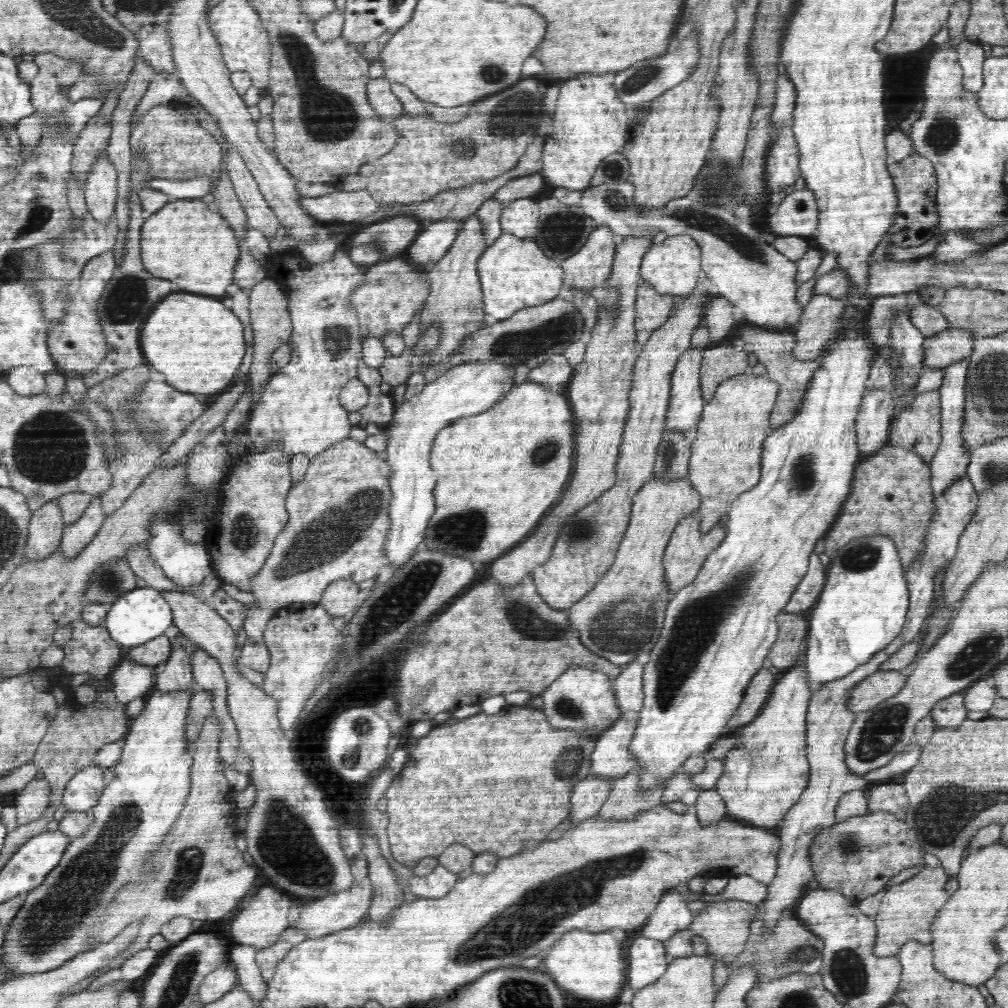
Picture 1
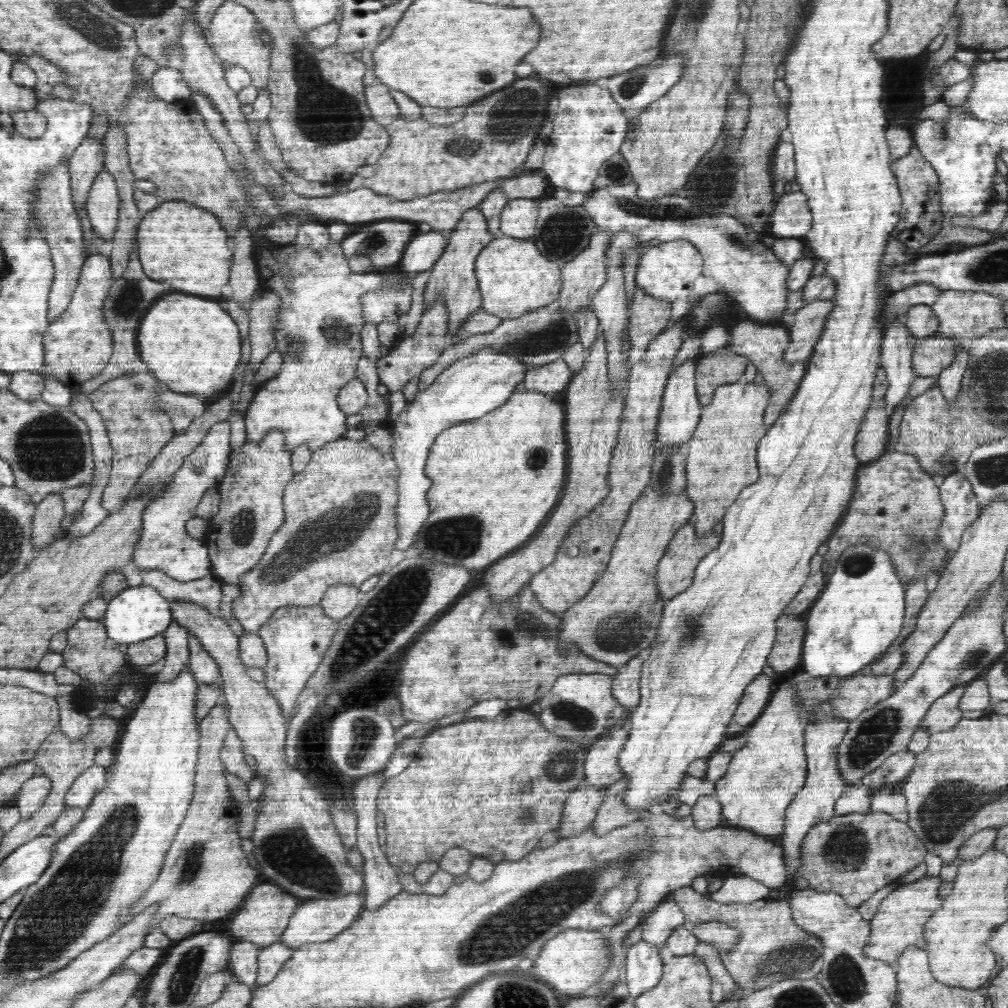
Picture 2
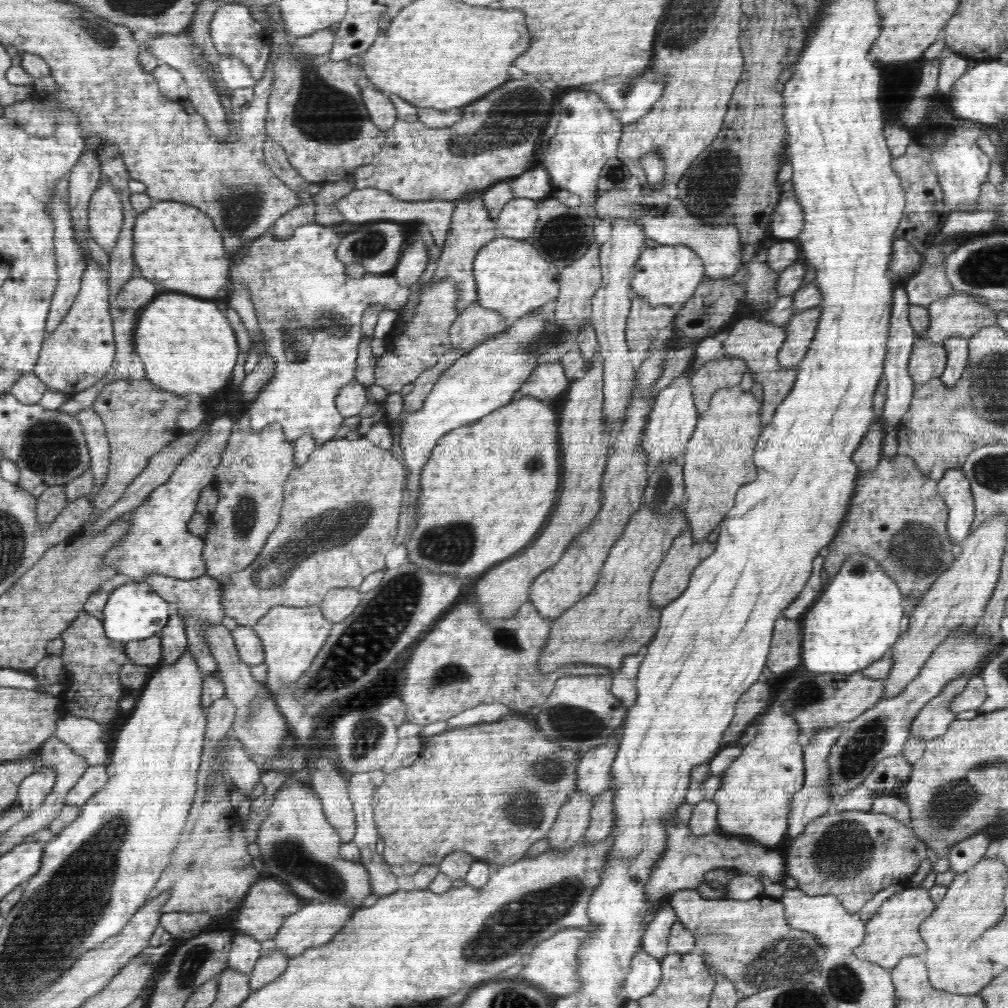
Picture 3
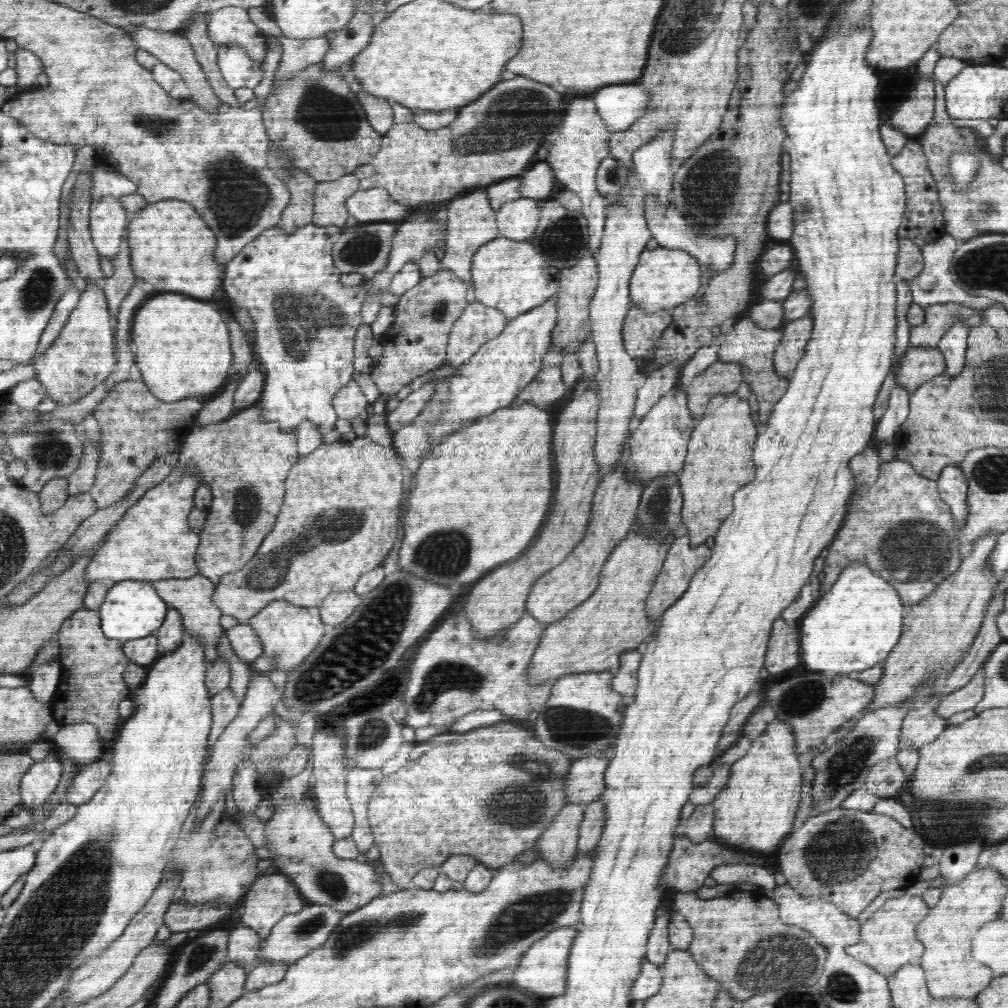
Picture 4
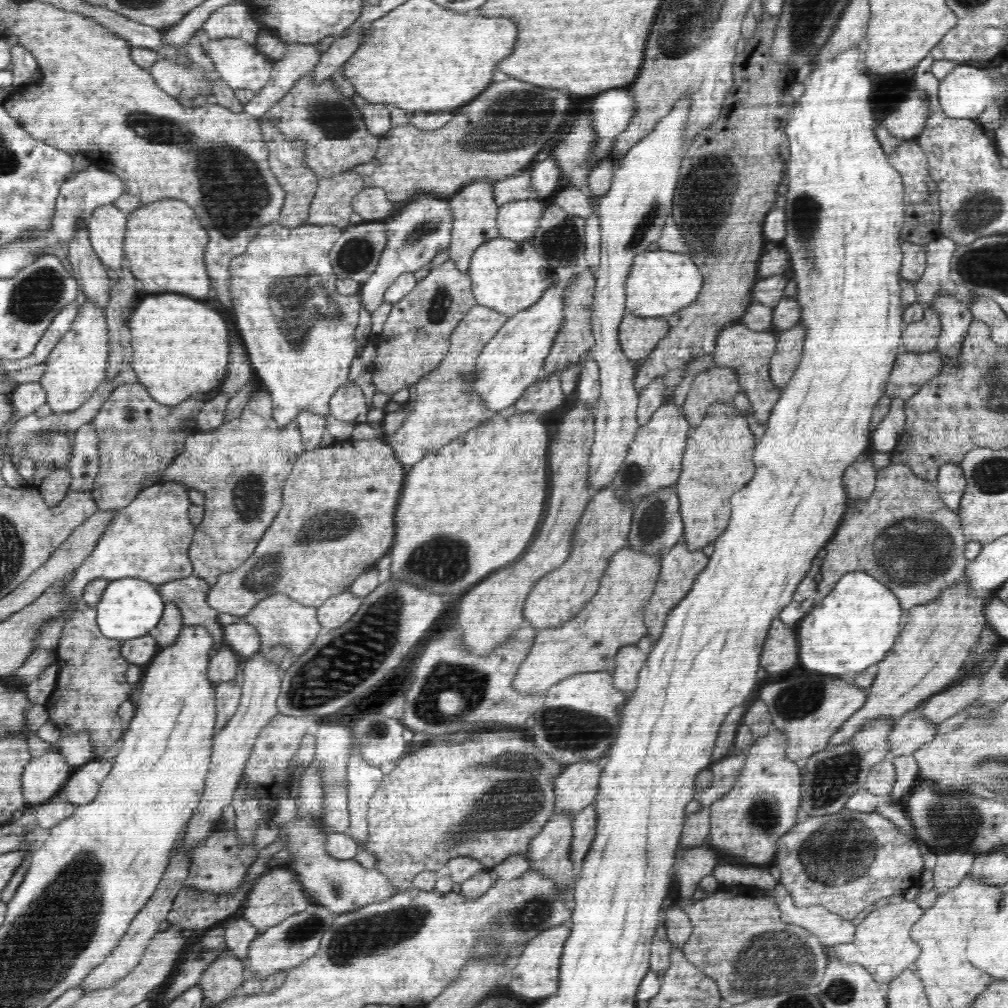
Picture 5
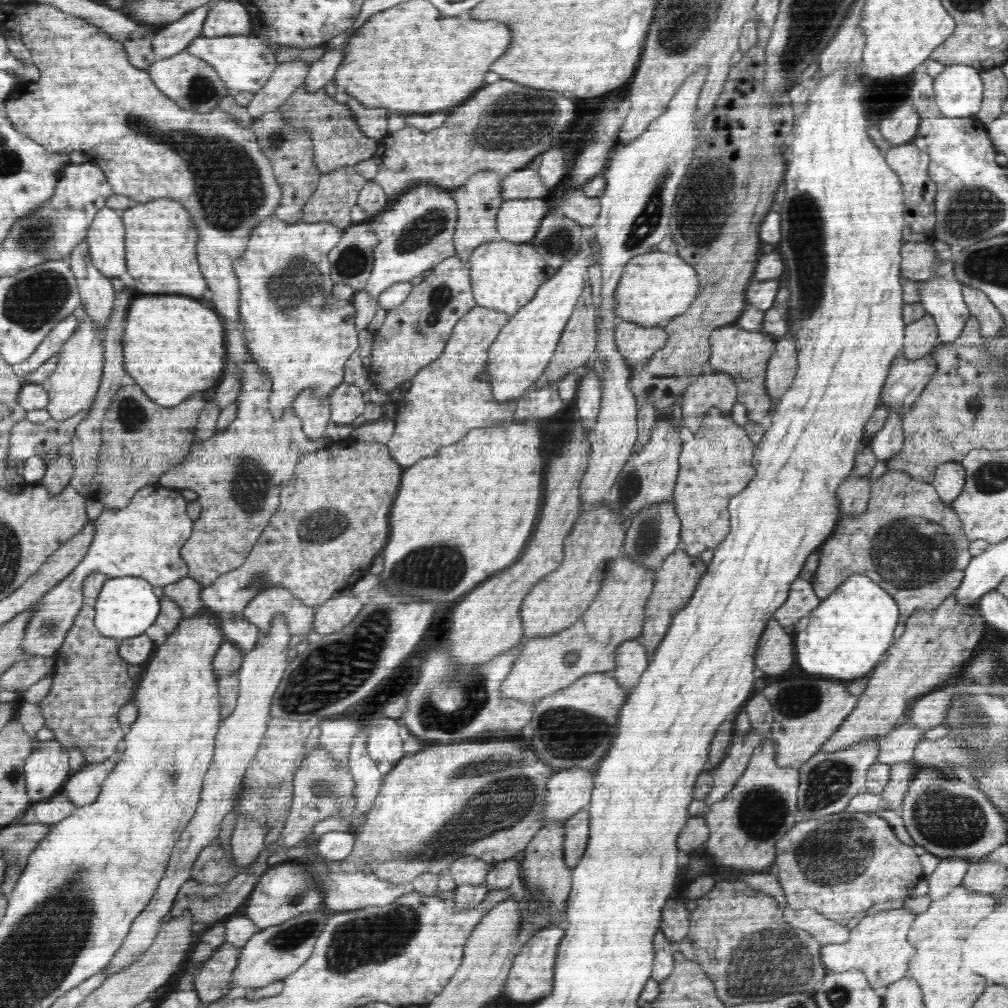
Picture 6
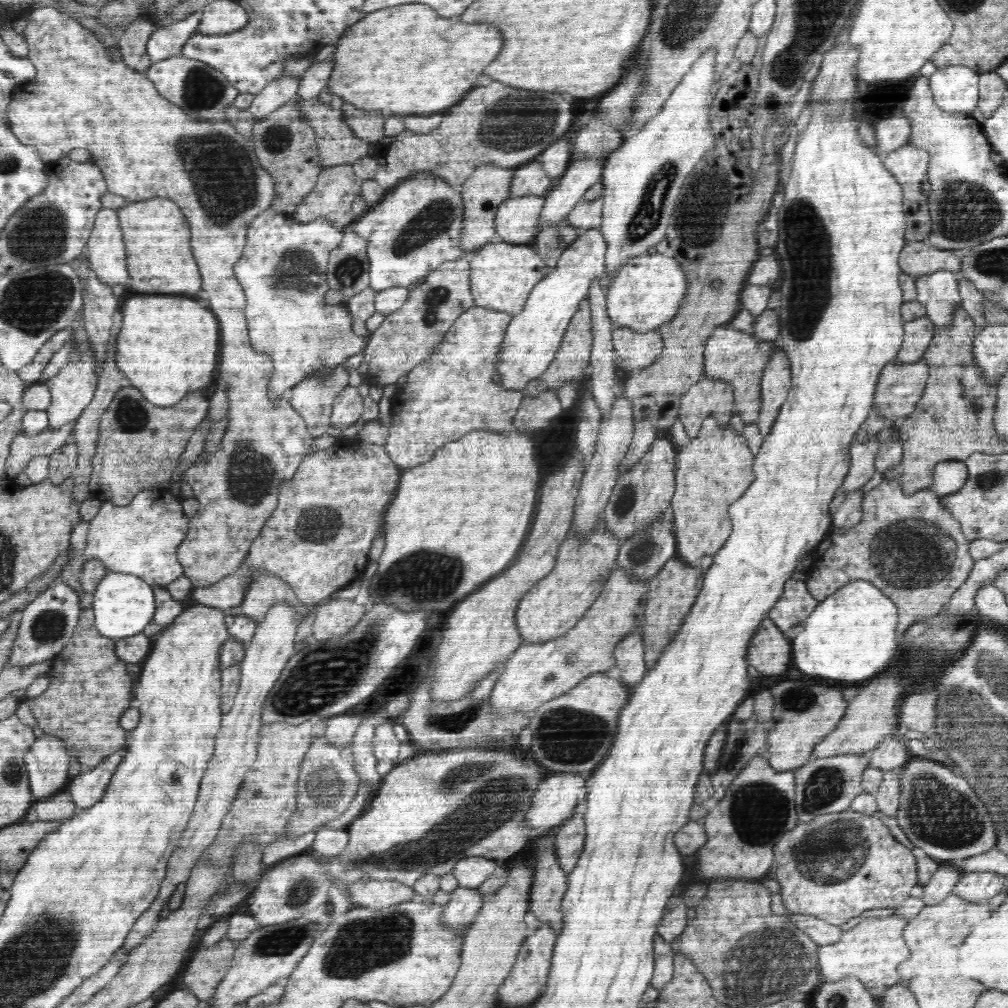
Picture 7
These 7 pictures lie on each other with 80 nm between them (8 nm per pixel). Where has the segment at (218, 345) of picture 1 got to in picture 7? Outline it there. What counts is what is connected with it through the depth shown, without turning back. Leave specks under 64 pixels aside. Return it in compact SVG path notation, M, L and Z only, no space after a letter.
M134 296L128 302L124 302L124 318L122 318L121 326L122 328L119 330L120 338L116 339L115 344L116 354L120 354L120 356L115 358L116 366L120 366L119 369L126 376L129 386L136 386L143 394L143 397L148 399L148 402L151 402L152 405L161 407L175 405L188 392L204 388L204 386L208 386L214 380L216 362L218 362L218 320L208 308L202 308L198 302L194 302L190 298L184 298L184 296Z

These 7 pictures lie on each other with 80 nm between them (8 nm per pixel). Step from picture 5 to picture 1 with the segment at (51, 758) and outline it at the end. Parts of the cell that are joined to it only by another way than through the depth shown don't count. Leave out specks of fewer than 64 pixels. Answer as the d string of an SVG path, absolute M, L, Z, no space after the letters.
M45 779L32 781L17 792L12 802L17 812L16 824L28 825L44 816L44 812L50 808L50 794L51 786Z

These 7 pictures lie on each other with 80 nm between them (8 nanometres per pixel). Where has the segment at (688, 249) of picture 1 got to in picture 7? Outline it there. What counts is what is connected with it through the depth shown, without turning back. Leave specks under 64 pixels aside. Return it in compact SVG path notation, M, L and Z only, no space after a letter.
M644 254L629 259L606 291L607 313L614 326L628 326L634 331L656 330L683 308L688 275L678 259L670 255Z

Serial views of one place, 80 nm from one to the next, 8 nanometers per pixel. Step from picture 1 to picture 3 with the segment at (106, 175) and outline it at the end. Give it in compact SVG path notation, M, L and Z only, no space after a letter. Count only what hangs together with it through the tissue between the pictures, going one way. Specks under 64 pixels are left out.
M112 183L97 186L88 208L89 232L94 242L108 253L120 236L121 223L124 222L122 208L121 196Z

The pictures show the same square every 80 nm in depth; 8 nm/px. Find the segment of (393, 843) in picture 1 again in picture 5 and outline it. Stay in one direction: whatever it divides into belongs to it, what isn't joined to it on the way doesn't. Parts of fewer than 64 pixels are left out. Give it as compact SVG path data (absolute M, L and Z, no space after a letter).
M500 728L500 732L478 732L472 731L472 738L464 739L459 744L449 746L431 746L429 744L419 745L416 749L405 754L398 763L398 766L383 775L381 786L372 796L368 806L368 836L367 839L360 844L361 850L372 852L376 857L377 863L375 868L381 872L389 882L398 890L405 890L413 882L414 877L422 871L438 871L442 866L446 865L448 860L456 857L470 857L480 861L482 865L490 870L506 858L519 853L526 854L530 848L531 841L543 829L543 826L551 820L556 810L556 790L555 782L559 778L559 774L565 769L565 765L555 758L548 758L546 751L541 751L535 742L526 740L520 732L512 732L512 728Z

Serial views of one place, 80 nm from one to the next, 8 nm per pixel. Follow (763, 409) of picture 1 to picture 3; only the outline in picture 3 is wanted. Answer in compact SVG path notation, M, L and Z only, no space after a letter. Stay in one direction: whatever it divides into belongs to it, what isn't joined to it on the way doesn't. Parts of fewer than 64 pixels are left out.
M721 387L716 390L708 410L700 414L697 427L692 433L692 438L689 440L684 456L686 460L683 466L683 479L686 490L686 498L684 503L685 512L687 512L687 522L689 523L692 537L695 542L701 542L713 532L720 523L726 518L726 512L734 506L734 498L740 486L752 482L756 478L756 468L750 462L754 448L756 448L756 440L760 436L760 428L758 422L762 424L760 414L760 404L754 402L754 398L750 394L742 394L740 388Z

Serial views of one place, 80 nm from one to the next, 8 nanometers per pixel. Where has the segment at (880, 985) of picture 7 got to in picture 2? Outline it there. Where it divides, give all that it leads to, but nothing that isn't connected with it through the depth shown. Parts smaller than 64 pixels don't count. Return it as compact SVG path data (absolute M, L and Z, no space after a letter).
M926 875L912 883L902 884L884 898L870 921L871 936L863 950L863 955L895 965L898 956L908 946L926 948L926 940L922 938L923 930L929 918L942 906L943 898L938 896L941 882L942 878L939 876Z

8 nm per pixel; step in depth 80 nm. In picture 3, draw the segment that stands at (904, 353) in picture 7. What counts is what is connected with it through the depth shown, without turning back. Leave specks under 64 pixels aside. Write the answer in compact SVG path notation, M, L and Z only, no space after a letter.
M957 293L927 307L929 325L915 340L944 342L954 335L969 339L984 327L995 324L996 311L986 308L986 299L967 293Z

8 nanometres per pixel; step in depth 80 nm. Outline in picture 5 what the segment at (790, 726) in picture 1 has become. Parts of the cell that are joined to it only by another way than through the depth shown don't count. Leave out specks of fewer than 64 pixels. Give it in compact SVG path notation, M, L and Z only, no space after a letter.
M771 726L770 734L749 746L748 758L737 774L732 790L711 804L710 836L715 850L723 850L729 862L744 866L769 867L780 838L800 819L802 778L800 768L787 755L787 735Z

